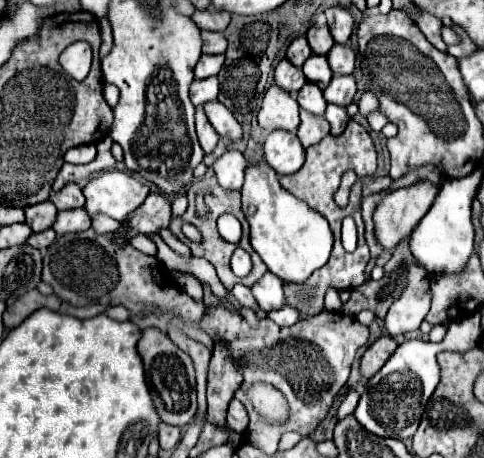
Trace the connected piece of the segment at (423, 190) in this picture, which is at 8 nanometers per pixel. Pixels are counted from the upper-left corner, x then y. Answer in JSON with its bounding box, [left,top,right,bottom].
[373,182,439,250]

